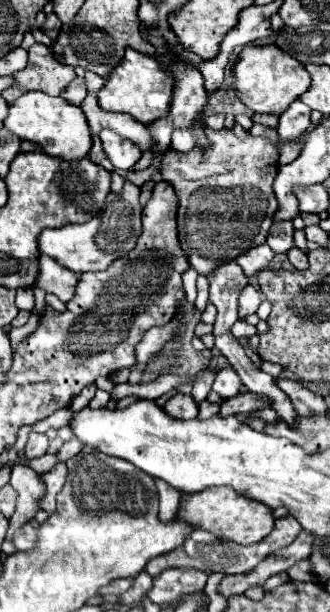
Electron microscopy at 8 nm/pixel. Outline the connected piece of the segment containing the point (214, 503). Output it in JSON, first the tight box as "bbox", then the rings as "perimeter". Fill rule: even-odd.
{"bbox":[178,486,274,544],"perimeter":[[[230,486],[206,488],[198,494],[182,494],[178,518],[190,522],[196,528],[216,534],[220,540],[232,540],[236,544],[256,544],[266,538],[274,528],[274,510],[262,502],[250,500]]]}

